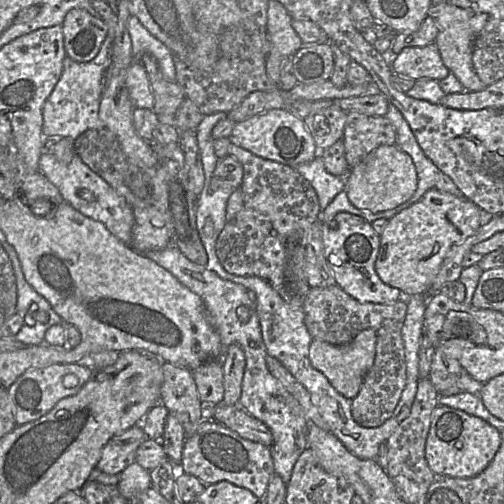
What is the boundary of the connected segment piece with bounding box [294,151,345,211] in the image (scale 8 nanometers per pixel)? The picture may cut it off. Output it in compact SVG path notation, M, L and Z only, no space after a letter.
M319 151L311 161L299 164L294 169L313 187L321 211L344 190L345 176L330 174L319 156Z

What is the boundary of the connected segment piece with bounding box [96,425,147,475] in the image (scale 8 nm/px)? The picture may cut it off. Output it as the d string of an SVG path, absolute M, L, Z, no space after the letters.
M140 425L113 436L103 447L97 469L110 475L119 475L135 461L136 451L146 439Z

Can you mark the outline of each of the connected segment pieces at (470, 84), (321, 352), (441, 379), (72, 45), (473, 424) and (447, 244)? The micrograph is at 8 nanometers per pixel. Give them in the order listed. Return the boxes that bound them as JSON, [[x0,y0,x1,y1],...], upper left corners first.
[[429,2,488,91],[309,329,376,399],[429,346,483,396],[62,8,108,62],[425,405,501,478],[375,188,491,296]]

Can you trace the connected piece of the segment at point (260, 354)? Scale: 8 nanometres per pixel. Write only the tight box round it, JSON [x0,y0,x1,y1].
[143,245,307,484]

